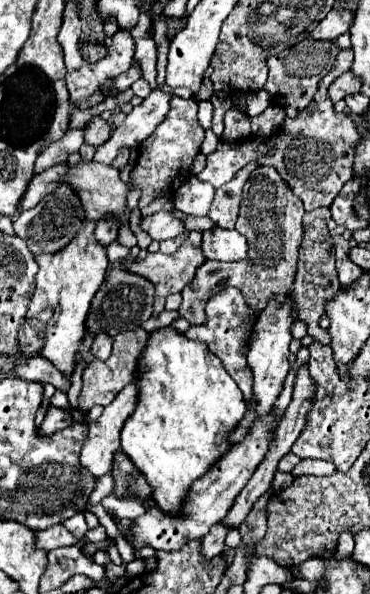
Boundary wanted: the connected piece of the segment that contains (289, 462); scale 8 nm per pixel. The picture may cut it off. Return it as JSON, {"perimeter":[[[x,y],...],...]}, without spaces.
{"perimeter":[[[292,452],[286,454],[280,460],[277,470],[282,473],[291,473],[294,467],[301,461],[301,459]]]}

